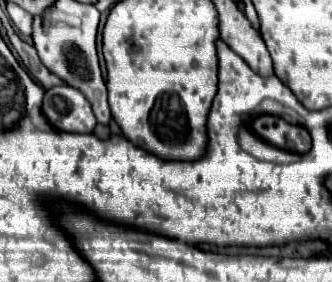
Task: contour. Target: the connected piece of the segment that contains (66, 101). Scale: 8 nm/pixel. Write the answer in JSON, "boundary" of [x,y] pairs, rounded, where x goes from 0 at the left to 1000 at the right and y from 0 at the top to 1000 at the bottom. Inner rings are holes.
{"boundary":[[[163,305],[133,333],[127,397],[157,447],[193,468],[277,468],[289,447],[283,397],[259,340],[217,305]]]}

